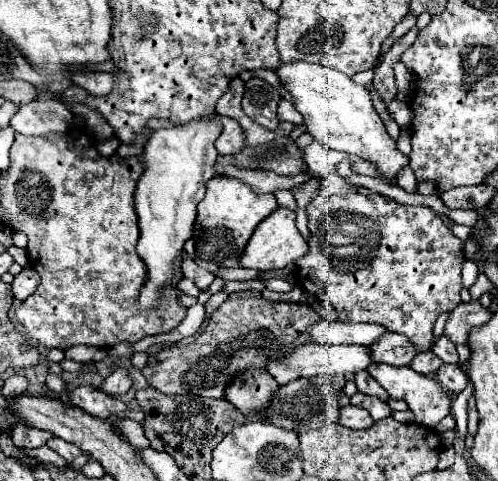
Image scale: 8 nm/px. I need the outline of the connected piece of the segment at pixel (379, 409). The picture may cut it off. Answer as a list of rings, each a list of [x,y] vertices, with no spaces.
[[[355,393],[355,395],[351,397],[351,405],[357,405],[357,407],[363,407],[363,409],[367,409],[375,421],[379,421],[379,419],[385,419],[385,417],[389,417],[389,415],[391,415],[391,407],[389,407],[387,403],[383,403],[381,399],[373,397],[373,395]]]

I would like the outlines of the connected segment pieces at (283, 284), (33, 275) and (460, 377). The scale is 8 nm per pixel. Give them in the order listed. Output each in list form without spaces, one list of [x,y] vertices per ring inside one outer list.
[[[267,279],[267,281],[263,281],[263,283],[265,283],[267,289],[279,291],[279,293],[287,293],[287,291],[291,291],[291,289],[295,287],[293,283],[289,283],[289,281],[285,281],[285,279]]]
[[[25,267],[23,273],[19,273],[19,275],[13,279],[13,283],[11,283],[13,295],[15,295],[19,301],[25,301],[29,295],[33,295],[35,289],[37,289],[37,285],[39,285],[39,275],[37,275],[37,271],[35,271],[33,267]]]
[[[441,365],[437,371],[437,377],[439,377],[439,383],[443,385],[443,389],[449,391],[451,395],[461,393],[467,385],[467,377],[459,369],[459,365]]]

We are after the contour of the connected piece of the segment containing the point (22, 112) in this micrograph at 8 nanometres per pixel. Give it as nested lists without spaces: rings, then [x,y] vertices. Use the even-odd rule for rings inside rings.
[[[37,99],[27,105],[21,105],[11,119],[11,127],[21,135],[49,135],[65,133],[73,121],[73,115],[59,99]],[[49,113],[55,113],[51,119]]]

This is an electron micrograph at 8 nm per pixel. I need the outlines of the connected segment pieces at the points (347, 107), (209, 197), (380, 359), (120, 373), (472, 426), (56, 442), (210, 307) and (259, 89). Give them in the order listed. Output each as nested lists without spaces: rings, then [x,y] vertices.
[[[307,61],[281,63],[275,73],[291,93],[293,105],[303,115],[307,131],[313,135],[313,139],[325,143],[331,149],[347,151],[371,161],[387,177],[395,177],[397,171],[407,165],[409,159],[387,135],[385,125],[373,107],[371,93],[365,87],[355,85],[345,73]]]
[[[213,177],[203,201],[197,205],[197,221],[191,239],[185,241],[185,253],[199,267],[215,273],[227,267],[241,267],[241,255],[255,227],[277,209],[273,195],[257,195],[245,183],[229,177]]]
[[[387,333],[381,341],[373,343],[373,357],[377,357],[377,363],[389,363],[393,367],[411,365],[417,353],[415,345],[401,333]]]
[[[117,369],[115,373],[111,373],[107,379],[103,379],[99,383],[99,389],[107,395],[119,397],[119,395],[125,395],[131,389],[131,379],[129,379],[125,369]]]
[[[474,396],[468,400],[468,435],[474,436],[478,429],[479,414],[476,408],[476,400]]]
[[[58,437],[51,438],[46,445],[53,449],[53,451],[57,451],[67,463],[71,463],[75,457],[79,457],[79,455],[83,453],[77,445],[73,445],[73,443],[69,443],[69,441],[65,441],[65,439]]]
[[[219,291],[218,293],[214,294],[213,296],[210,297],[210,299],[205,303],[205,310],[206,310],[206,318],[204,320],[204,328],[206,327],[208,321],[209,321],[209,317],[211,316],[211,314],[213,313],[213,311],[215,311],[215,309],[217,309],[217,307],[219,307],[221,305],[221,303],[223,303],[227,297],[229,296],[229,294],[223,292],[223,291]]]
[[[249,79],[245,83],[245,97],[243,97],[243,111],[265,129],[277,129],[277,105],[281,101],[281,93],[263,79]]]

